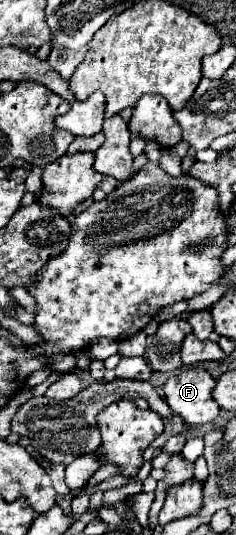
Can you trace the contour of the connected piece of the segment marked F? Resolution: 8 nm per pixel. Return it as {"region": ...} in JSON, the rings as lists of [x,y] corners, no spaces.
{"region":[[[183,368],[163,384],[167,404],[189,424],[201,426],[219,416],[219,406],[211,398],[213,376],[201,368]]]}

